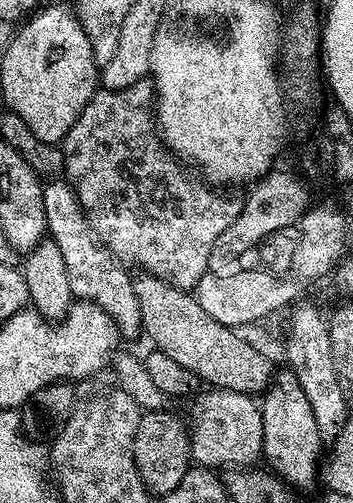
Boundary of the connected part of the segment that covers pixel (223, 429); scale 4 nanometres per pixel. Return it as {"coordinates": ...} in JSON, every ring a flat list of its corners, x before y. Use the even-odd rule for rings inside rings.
{"coordinates":[[220,389,206,390,206,395,196,396,197,404,193,407,193,423,191,419,191,459,194,464,210,469,232,469,234,467,252,468,258,458,262,458,263,421,258,400,251,395,238,391,223,391]]}

